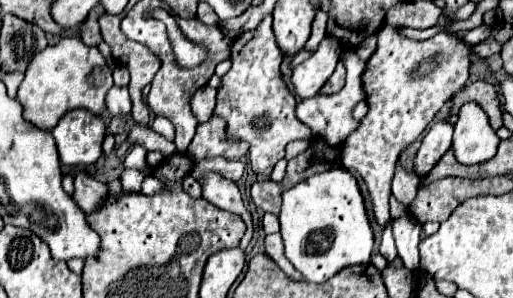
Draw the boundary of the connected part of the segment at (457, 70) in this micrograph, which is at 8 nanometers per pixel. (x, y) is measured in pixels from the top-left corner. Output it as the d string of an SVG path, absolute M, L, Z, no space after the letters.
M388 24L378 32L378 48L368 60L362 76L370 110L362 120L362 126L346 138L342 146L342 164L366 182L380 228L386 228L392 222L388 198L398 156L426 130L452 94L464 88L470 54L472 48L448 32L440 32L424 42L410 40Z

